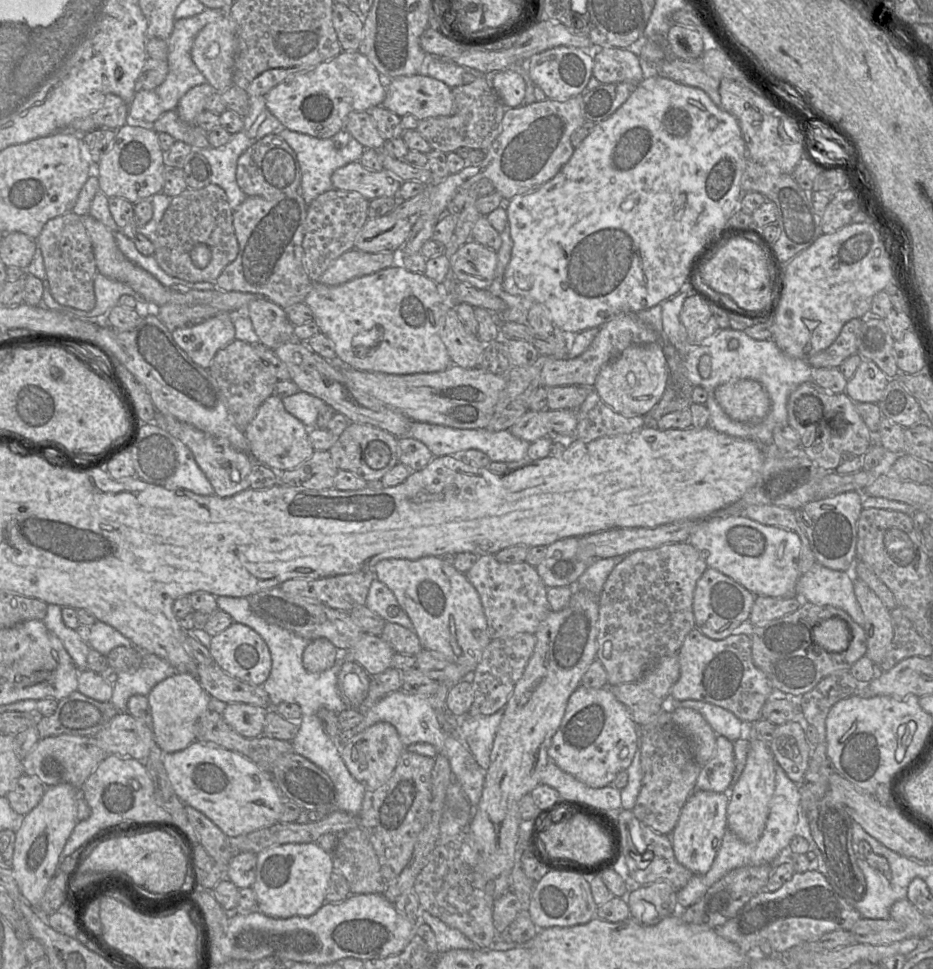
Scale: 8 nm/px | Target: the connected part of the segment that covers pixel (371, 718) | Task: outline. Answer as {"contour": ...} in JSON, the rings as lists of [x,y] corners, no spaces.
{"contour":[[[402,690],[389,693],[372,707],[364,709],[363,720],[352,729],[358,734],[378,722],[393,725],[404,747],[415,743],[429,743],[436,749],[438,755],[444,747],[447,735],[441,729],[436,712],[430,704],[430,697],[411,695]]]}

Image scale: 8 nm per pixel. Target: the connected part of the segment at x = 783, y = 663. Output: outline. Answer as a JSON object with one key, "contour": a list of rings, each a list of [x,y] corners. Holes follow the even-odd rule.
{"contour":[[[802,602],[796,611],[751,628],[752,660],[769,679],[774,690],[791,696],[802,696],[812,690],[821,679],[837,671],[850,670],[851,666],[867,652],[867,638],[863,626],[840,608]],[[838,617],[847,622],[851,630],[851,641],[843,652],[828,652],[817,645],[812,630],[820,622]]]}

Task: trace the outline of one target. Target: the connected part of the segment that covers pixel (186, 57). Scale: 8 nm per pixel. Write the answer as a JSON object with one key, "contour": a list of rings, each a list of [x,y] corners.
{"contour":[[[206,8],[198,15],[175,21],[172,33],[166,41],[168,47],[168,74],[162,84],[155,89],[136,91],[133,101],[129,105],[129,116],[132,119],[154,123],[163,113],[175,110],[180,99],[187,91],[195,86],[207,83],[206,78],[192,60],[191,49],[201,29],[209,23],[222,19],[225,15],[229,15],[229,9]]]}

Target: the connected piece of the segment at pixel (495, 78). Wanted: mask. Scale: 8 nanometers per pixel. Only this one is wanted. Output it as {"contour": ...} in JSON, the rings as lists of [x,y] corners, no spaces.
{"contour":[[[504,69],[490,76],[490,82],[506,108],[522,105],[526,93],[526,83],[519,73],[511,69]]]}

